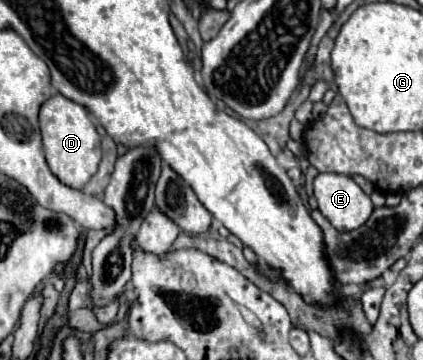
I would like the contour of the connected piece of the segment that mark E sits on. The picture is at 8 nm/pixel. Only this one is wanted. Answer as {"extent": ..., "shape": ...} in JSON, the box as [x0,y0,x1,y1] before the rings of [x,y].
{"extent":[313,173,373,231],"shape":[[[319,173],[313,181],[313,195],[319,203],[319,211],[337,231],[361,227],[373,211],[371,199],[349,175]]]}

